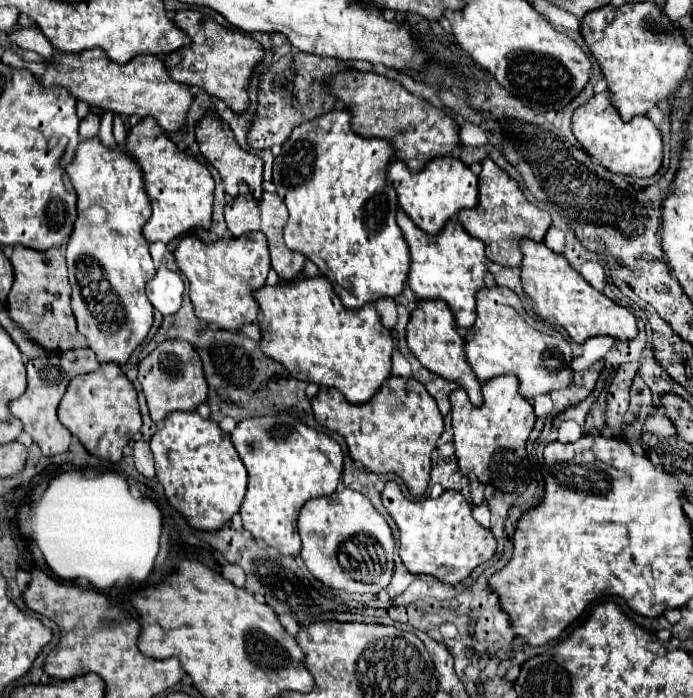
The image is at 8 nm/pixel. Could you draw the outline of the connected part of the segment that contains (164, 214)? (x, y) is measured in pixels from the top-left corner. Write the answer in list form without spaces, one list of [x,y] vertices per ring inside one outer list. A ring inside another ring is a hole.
[[[143,117],[137,125],[129,129],[125,151],[129,151],[129,155],[141,165],[145,191],[153,207],[153,215],[143,227],[143,237],[149,243],[169,243],[171,239],[187,233],[191,227],[207,227],[211,223],[215,183],[209,169],[195,161],[191,155],[183,153],[167,137],[167,133],[157,127],[153,117]]]

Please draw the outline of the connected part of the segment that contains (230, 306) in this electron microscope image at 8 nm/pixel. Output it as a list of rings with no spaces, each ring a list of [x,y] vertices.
[[[261,231],[241,237],[223,237],[211,245],[201,243],[195,235],[185,235],[173,255],[179,271],[185,273],[189,281],[189,297],[199,319],[227,331],[237,331],[237,327],[245,323],[257,323],[259,305],[253,299],[253,291],[265,285],[271,269],[267,239]]]

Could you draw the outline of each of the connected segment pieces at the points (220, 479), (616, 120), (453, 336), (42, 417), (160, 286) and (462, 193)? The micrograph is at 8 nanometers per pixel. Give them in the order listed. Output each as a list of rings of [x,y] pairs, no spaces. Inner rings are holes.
[[[173,411],[169,417],[165,417],[159,431],[153,435],[151,451],[155,455],[157,481],[163,485],[167,501],[181,513],[181,517],[193,529],[217,531],[239,511],[247,489],[247,470],[239,459],[239,453],[235,451],[229,435],[223,433],[215,421],[203,419],[195,411]]]
[[[609,93],[593,95],[585,105],[577,107],[571,117],[571,131],[591,157],[595,157],[605,169],[613,173],[651,177],[661,167],[663,141],[657,125],[651,123],[645,115],[637,115],[629,123],[625,123],[617,109],[611,105]]]
[[[419,299],[417,307],[411,311],[411,319],[407,323],[407,345],[413,351],[413,355],[433,373],[441,375],[447,381],[455,381],[457,385],[461,385],[471,403],[473,405],[481,405],[483,397],[481,397],[481,383],[479,379],[473,375],[473,369],[469,367],[467,359],[465,359],[465,347],[463,347],[463,337],[457,331],[453,313],[449,311],[449,307],[441,301],[441,299]]]
[[[37,357],[27,361],[27,391],[9,403],[11,413],[23,423],[23,431],[41,447],[43,455],[59,455],[69,449],[71,433],[57,419],[57,405],[65,395],[69,377],[59,367],[57,357]]]
[[[167,267],[157,269],[155,277],[147,283],[147,297],[151,305],[163,315],[173,315],[181,309],[183,291],[185,283],[181,275],[169,271]]]
[[[435,157],[419,173],[411,173],[405,163],[393,159],[387,167],[387,183],[397,191],[399,207],[423,231],[437,233],[461,209],[477,205],[477,175],[457,157]]]

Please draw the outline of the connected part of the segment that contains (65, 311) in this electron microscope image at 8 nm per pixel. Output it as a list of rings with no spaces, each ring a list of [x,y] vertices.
[[[13,247],[11,265],[15,269],[15,281],[7,299],[11,319],[21,329],[25,329],[33,341],[51,353],[87,347],[85,337],[77,331],[75,317],[71,313],[71,285],[67,281],[67,265],[61,251],[33,251],[29,247]]]

